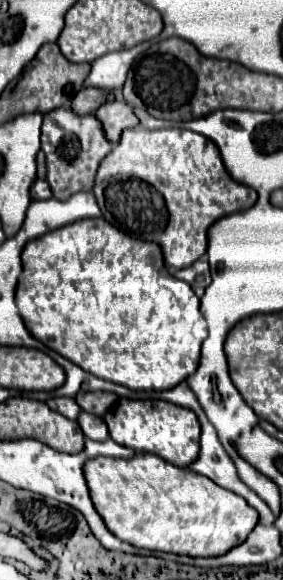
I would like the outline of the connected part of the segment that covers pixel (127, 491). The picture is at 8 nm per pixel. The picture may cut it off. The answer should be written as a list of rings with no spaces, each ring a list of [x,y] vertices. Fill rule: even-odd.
[[[136,454],[128,460],[94,458],[86,462],[84,476],[94,506],[108,530],[136,548],[214,558],[244,542],[260,520],[258,512],[238,494],[220,488],[190,468],[168,464],[154,454]]]

